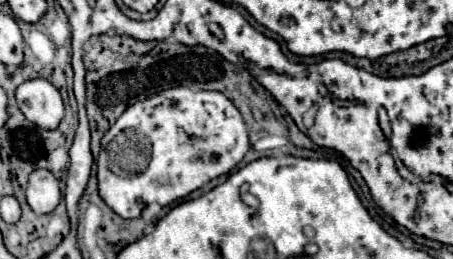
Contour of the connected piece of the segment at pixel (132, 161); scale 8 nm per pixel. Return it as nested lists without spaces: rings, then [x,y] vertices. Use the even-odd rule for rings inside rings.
[[[175,86],[175,88],[169,88],[169,90],[165,90],[165,92],[159,92],[157,96],[151,96],[149,100],[137,102],[133,104],[131,108],[127,108],[127,110],[119,116],[119,120],[111,126],[111,130],[103,136],[103,140],[101,140],[101,154],[99,154],[99,158],[97,158],[99,194],[101,194],[101,198],[105,200],[105,204],[107,204],[113,212],[117,212],[119,216],[123,216],[123,218],[137,218],[139,212],[143,210],[143,206],[147,206],[149,202],[157,202],[157,204],[161,204],[161,206],[169,206],[169,204],[173,204],[175,200],[189,196],[193,190],[201,188],[201,186],[207,184],[209,180],[213,180],[213,178],[217,178],[217,176],[221,176],[221,174],[227,174],[229,170],[233,170],[233,168],[243,160],[243,156],[247,154],[247,150],[249,149],[249,135],[245,122],[243,122],[243,118],[239,116],[239,110],[233,106],[233,102],[231,102],[227,96],[223,96],[221,92],[203,92],[203,90],[201,90],[201,92],[193,92],[193,90],[185,88],[185,86]]]

